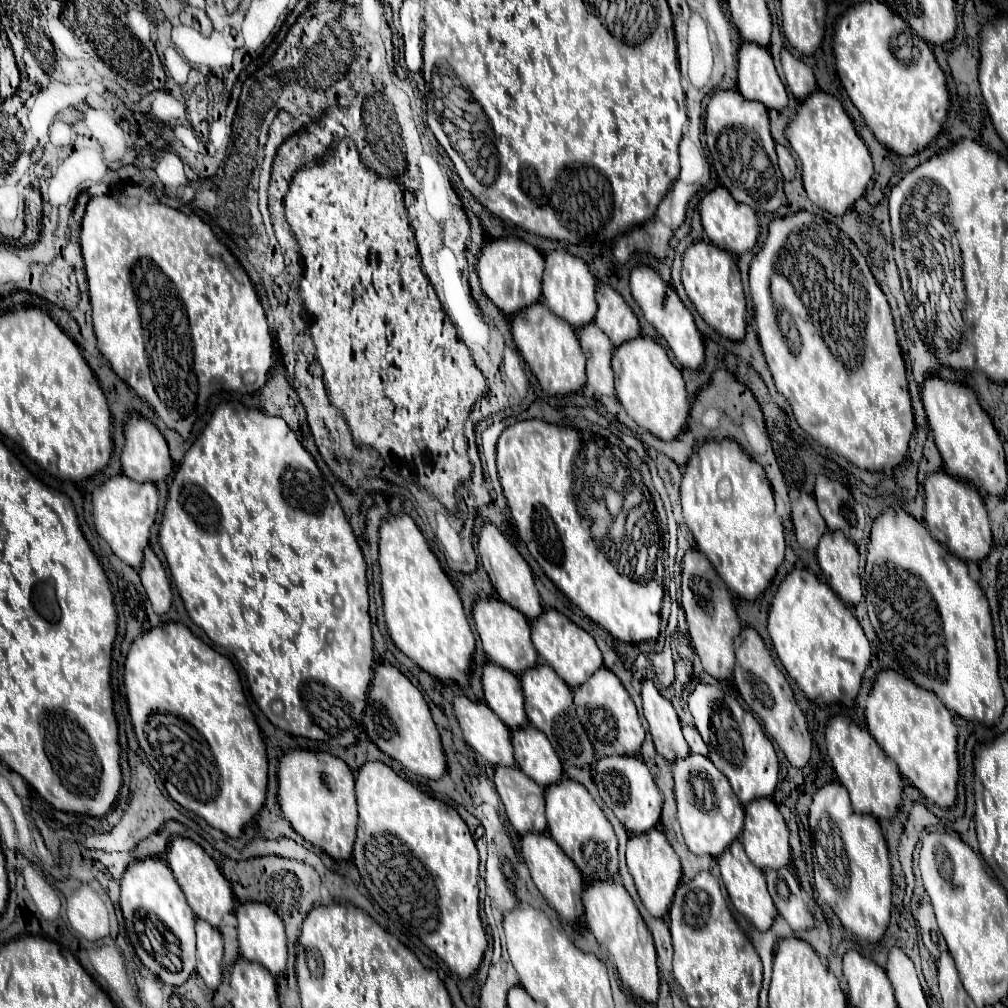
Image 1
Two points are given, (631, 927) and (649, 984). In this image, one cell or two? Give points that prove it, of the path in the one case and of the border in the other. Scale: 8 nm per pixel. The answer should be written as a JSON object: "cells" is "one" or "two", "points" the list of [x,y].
{"cells":"one","points":[[631,959],[645,985]]}

